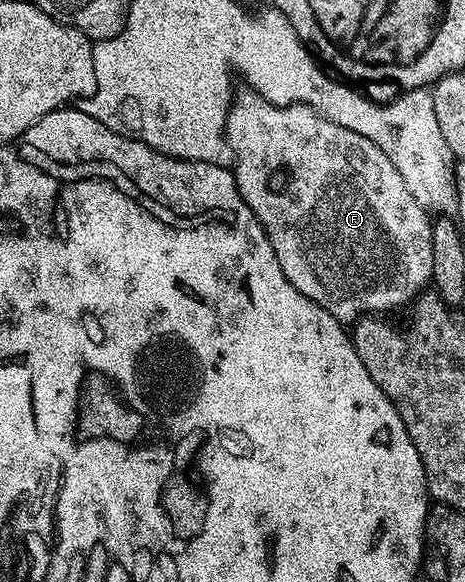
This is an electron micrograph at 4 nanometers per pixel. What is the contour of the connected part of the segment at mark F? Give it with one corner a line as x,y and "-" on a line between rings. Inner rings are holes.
256,91
245,92
239,92
233,98
226,120
226,138
234,151
232,172
242,198
268,235
272,251
276,251
276,259
280,259
280,267
284,275
288,275
292,287
308,295
308,299
324,307
324,311
343,323
353,323
363,315
386,315
389,314
389,309
398,309
401,305
409,306
431,284
432,217
420,203
416,203
416,199
412,199
412,191
408,191
404,179
400,179
400,171
392,167
392,159
388,159
388,155
384,155
384,151
380,151
380,147
376,147
372,139
364,139
364,135
356,135
356,131
332,123
327,117
318,114
311,105
273,105

